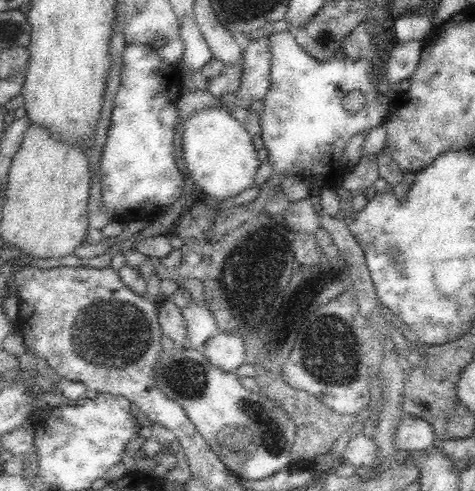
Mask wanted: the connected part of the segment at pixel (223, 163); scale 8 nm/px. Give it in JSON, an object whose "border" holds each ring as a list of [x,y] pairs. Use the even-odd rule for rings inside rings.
{"border":[[[209,107],[209,109],[201,109],[199,113],[195,113],[185,125],[182,146],[183,158],[187,167],[186,173],[207,197],[225,202],[238,197],[247,187],[253,187],[263,156],[255,149],[253,139],[242,122],[223,110],[223,107],[219,107],[219,109]]]}

